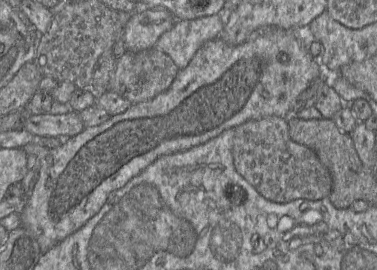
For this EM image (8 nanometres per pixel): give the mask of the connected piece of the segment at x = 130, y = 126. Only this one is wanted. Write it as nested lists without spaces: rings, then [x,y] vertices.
[[[272,27],[265,28],[262,31],[254,31],[245,42],[238,45],[229,45],[219,37],[205,42],[195,53],[189,64],[185,68],[178,71],[173,82],[164,92],[147,101],[132,104],[123,113],[110,116],[106,122],[100,125],[85,128],[78,135],[70,137],[68,141],[62,146],[48,148],[40,143],[40,138],[44,137],[36,136],[34,142],[23,146],[22,149],[28,155],[33,154],[39,159],[39,177],[33,188],[31,196],[28,198],[24,208],[20,212],[22,222],[21,227],[24,227],[35,236],[42,253],[48,251],[51,247],[81,228],[91,217],[100,211],[108,196],[113,191],[122,188],[129,180],[140,174],[157,158],[180,151],[185,151],[197,145],[203,144],[208,140],[218,136],[224,130],[235,128],[248,120],[261,119],[267,116],[288,118],[293,113],[293,103],[297,96],[306,89],[312,80],[322,77],[325,74],[326,73],[324,72],[320,62],[301,45],[292,29]]]

